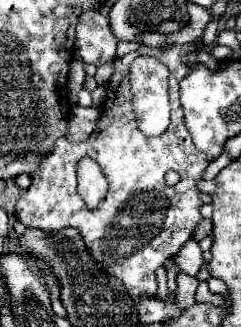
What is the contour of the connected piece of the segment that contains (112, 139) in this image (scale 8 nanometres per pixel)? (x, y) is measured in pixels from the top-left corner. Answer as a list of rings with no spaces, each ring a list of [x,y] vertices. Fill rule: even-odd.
[[[196,43],[170,45],[166,49],[156,47],[156,57],[170,69],[172,117],[162,135],[148,139],[138,129],[130,85],[126,85],[128,77],[126,71],[120,71],[114,75],[120,83],[106,85],[108,97],[102,105],[102,117],[98,119],[94,133],[82,143],[70,143],[66,139],[56,141],[52,153],[46,155],[46,161],[42,161],[42,167],[34,173],[32,185],[28,191],[22,191],[16,203],[16,219],[26,227],[42,231],[76,227],[90,253],[94,253],[98,267],[122,281],[134,299],[156,297],[156,269],[162,267],[166,259],[176,257],[202,221],[202,191],[198,189],[198,183],[204,179],[204,171],[212,159],[194,147],[178,99],[178,81],[196,69],[196,63],[184,63],[182,57],[194,51],[198,51]],[[82,157],[92,157],[110,183],[106,199],[96,209],[88,209],[76,193],[76,167]],[[170,169],[182,177],[174,187],[164,183],[164,173]]]

